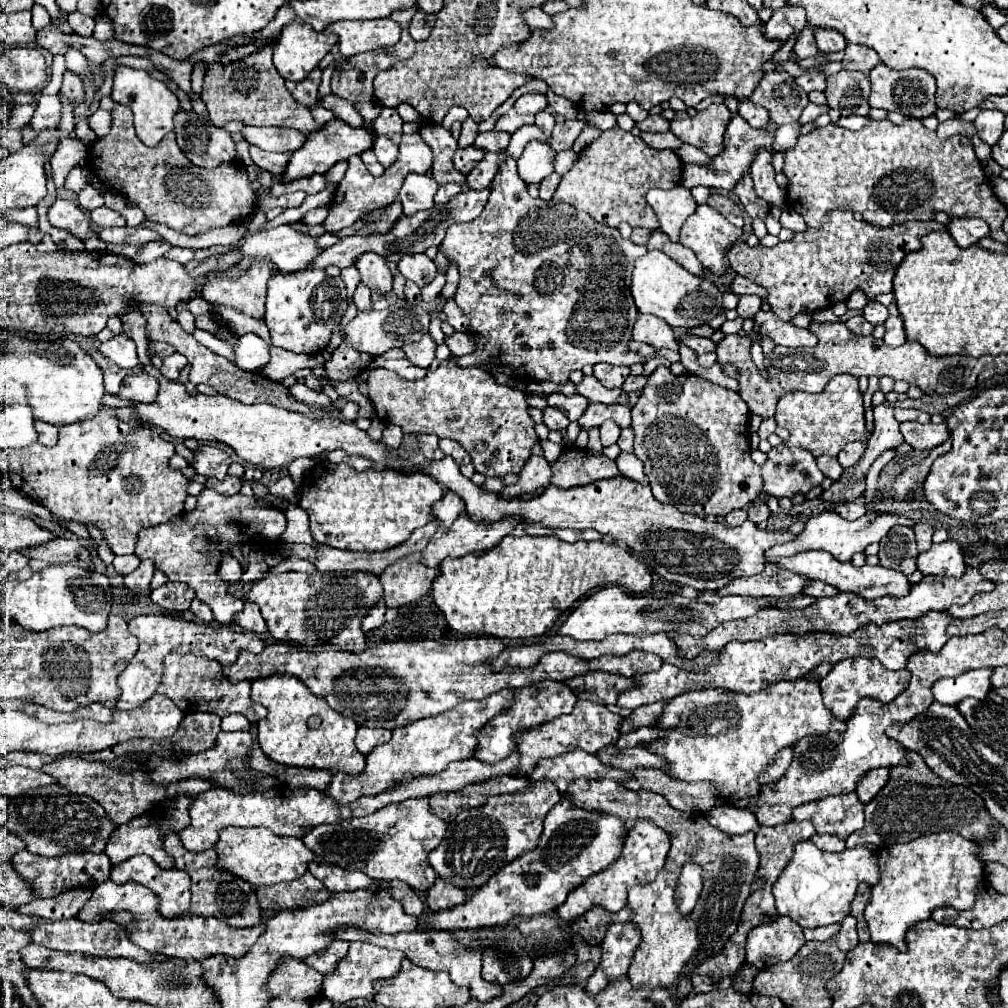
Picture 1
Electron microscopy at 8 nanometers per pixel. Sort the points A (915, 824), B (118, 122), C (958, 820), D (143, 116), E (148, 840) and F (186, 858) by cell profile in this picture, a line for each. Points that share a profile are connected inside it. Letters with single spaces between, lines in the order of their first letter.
A C
B
D
E
F

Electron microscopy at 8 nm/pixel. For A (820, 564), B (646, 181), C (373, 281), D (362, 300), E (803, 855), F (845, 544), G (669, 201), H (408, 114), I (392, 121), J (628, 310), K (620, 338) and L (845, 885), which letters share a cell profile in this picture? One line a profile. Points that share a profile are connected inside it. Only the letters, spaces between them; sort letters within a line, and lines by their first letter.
A
B
C
D
E L
F
G
H
I
J K

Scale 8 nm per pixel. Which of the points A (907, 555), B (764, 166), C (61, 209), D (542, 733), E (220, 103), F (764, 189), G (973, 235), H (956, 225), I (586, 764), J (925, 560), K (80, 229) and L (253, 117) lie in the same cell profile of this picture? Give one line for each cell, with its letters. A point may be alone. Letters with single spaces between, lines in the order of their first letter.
A
B F
C K
D
E L
G H
I
J

